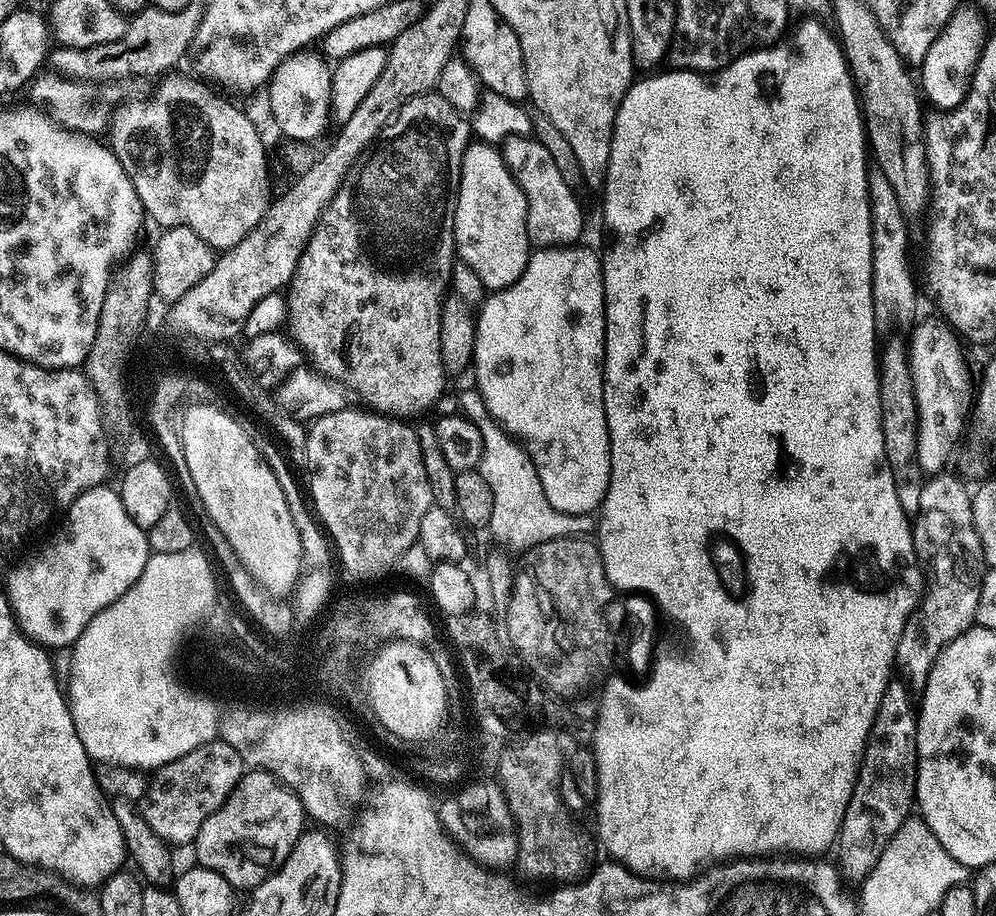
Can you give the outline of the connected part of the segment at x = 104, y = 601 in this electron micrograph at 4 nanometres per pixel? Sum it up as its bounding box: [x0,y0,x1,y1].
[6,484,150,650]

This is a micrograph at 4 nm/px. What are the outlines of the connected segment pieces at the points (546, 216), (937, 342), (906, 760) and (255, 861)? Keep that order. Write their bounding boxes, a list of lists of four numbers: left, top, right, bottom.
[[502,136,584,249],[906,319,974,474],[836,679,917,885],[194,770,306,890]]

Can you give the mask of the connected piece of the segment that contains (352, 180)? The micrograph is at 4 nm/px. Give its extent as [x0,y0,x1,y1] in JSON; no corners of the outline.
[286,90,469,418]

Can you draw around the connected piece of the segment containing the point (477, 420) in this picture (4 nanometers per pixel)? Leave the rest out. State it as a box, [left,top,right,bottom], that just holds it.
[459,386,596,552]

